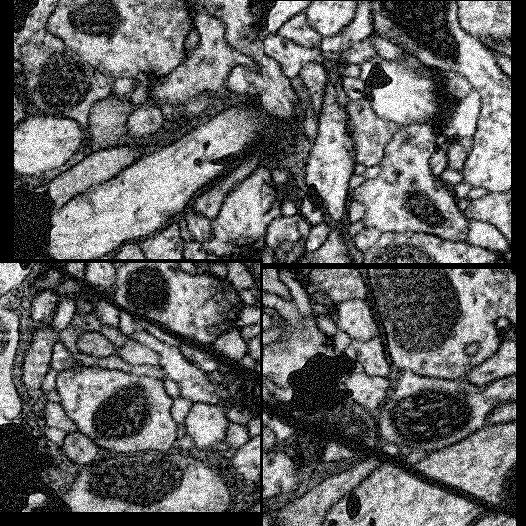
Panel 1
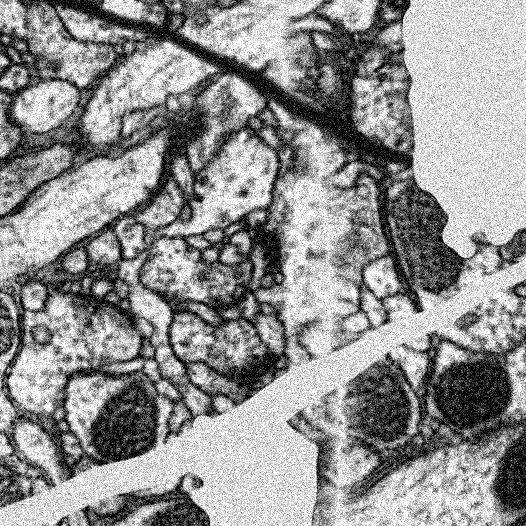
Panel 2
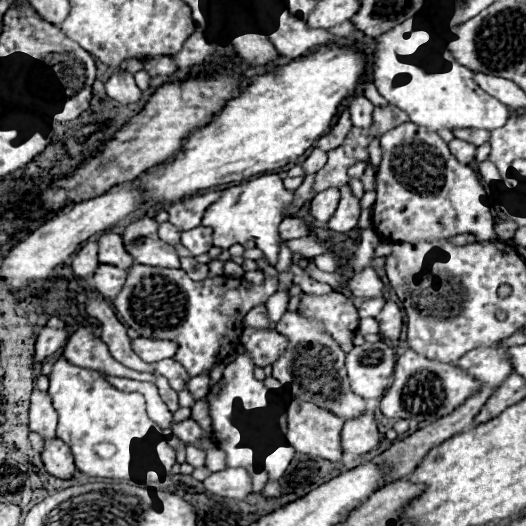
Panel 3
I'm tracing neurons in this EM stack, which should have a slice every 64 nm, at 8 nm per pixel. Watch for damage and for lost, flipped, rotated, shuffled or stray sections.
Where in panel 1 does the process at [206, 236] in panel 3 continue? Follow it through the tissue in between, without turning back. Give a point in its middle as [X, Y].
[200, 228]

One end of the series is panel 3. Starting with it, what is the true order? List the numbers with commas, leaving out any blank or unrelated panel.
3, 1, 2

